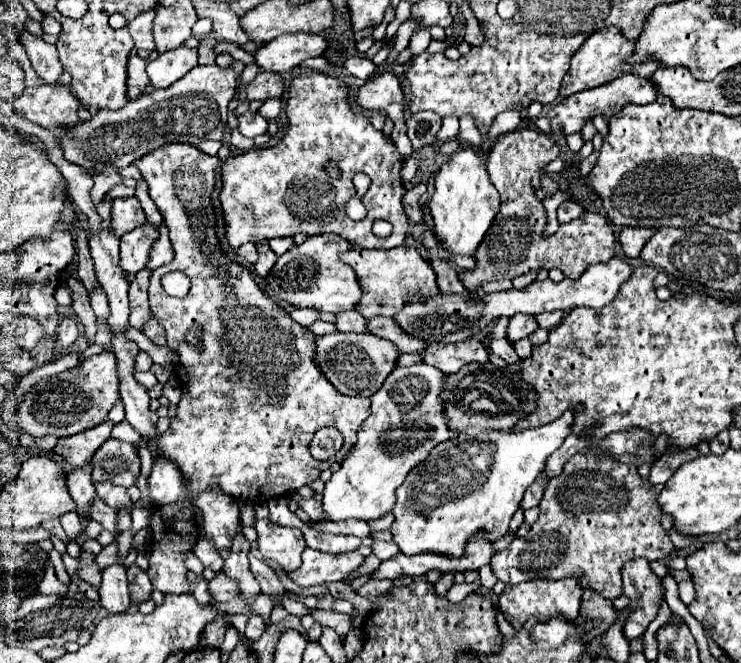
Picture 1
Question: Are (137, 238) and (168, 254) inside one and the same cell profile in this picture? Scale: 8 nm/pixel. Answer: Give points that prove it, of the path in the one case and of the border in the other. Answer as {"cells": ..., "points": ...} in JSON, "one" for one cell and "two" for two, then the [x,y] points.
{"cells":"two","points":[[147,268],[148,261],[151,257],[150,253],[153,251],[153,246],[157,242],[159,242],[159,226]]}

